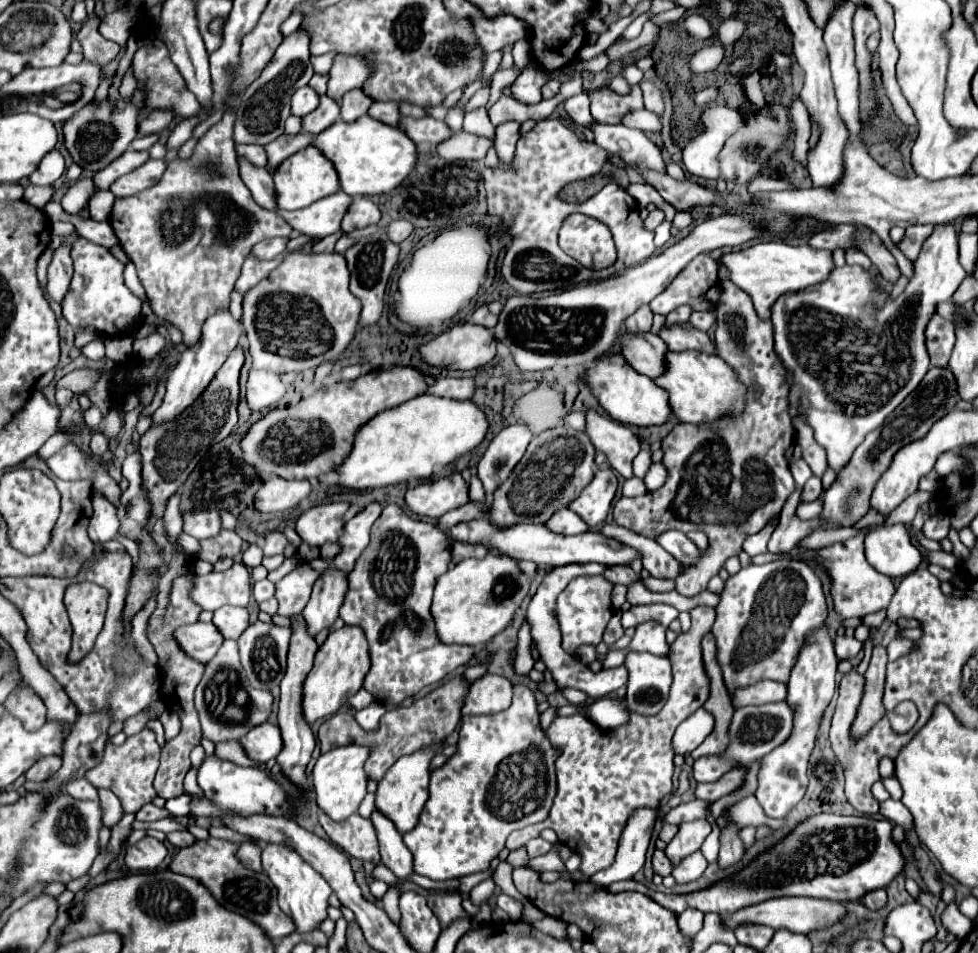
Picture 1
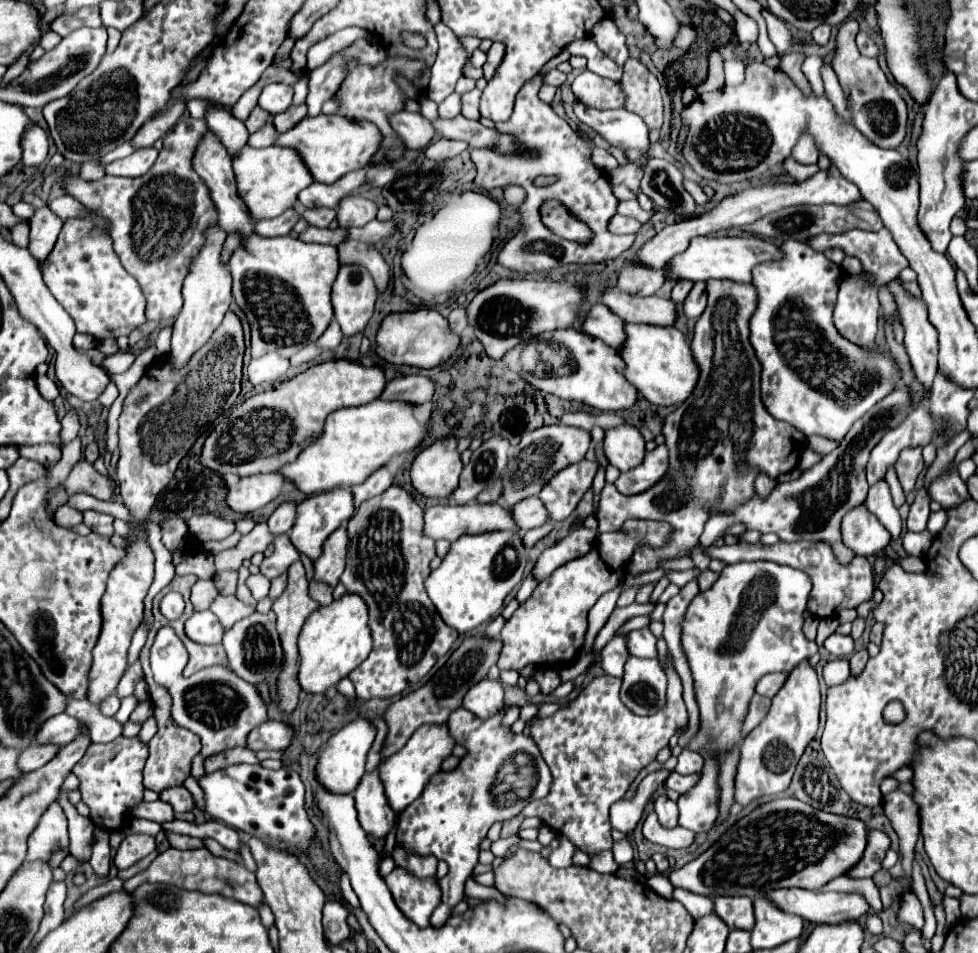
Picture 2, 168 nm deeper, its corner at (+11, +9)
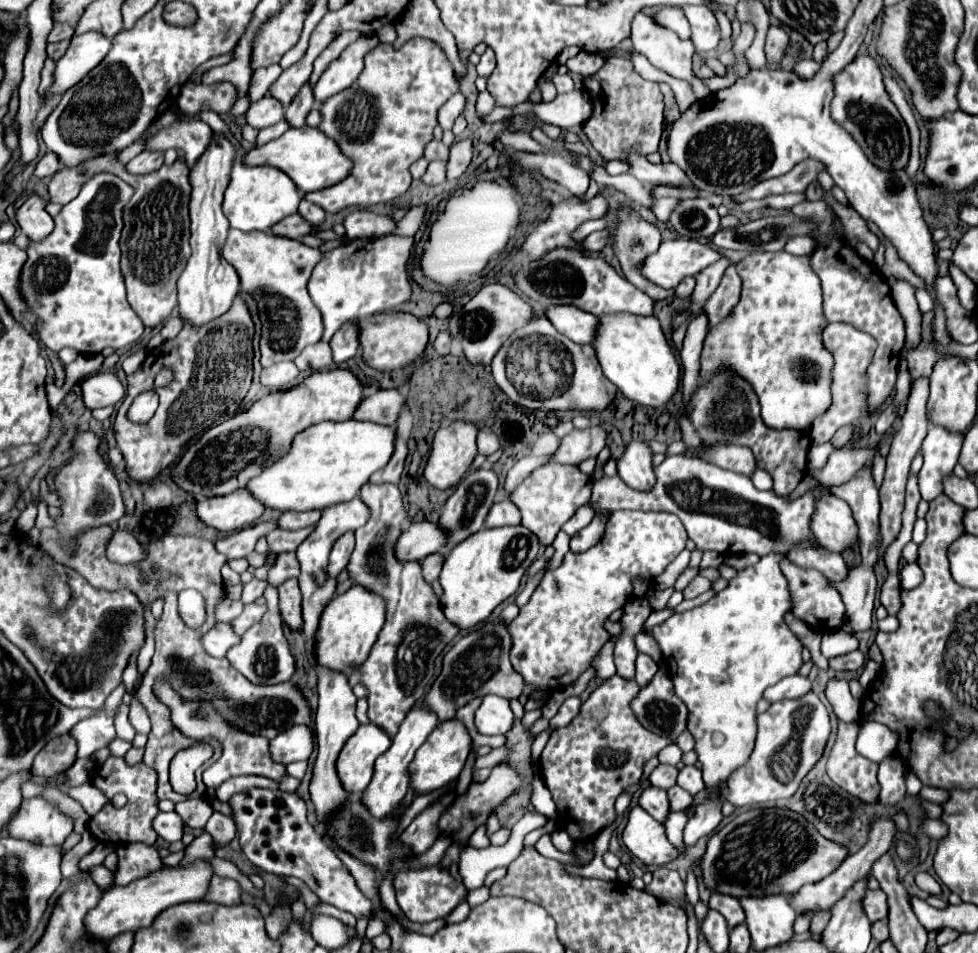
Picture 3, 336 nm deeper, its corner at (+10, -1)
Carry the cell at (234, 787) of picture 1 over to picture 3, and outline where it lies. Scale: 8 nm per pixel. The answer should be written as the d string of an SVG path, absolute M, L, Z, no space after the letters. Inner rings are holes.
M247 788L233 794L229 806L233 810L237 832L241 834L241 850L255 866L277 876L295 876L303 880L321 898L321 902L347 910L355 918L361 914L367 918L373 916L373 904L369 904L369 898L357 890L351 872L325 844L323 834L309 824L307 806L297 792L285 792L279 788Z

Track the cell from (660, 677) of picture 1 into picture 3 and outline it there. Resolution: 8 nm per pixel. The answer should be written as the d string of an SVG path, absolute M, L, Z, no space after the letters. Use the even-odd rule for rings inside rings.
M663 670L639 690L631 702L631 710L641 726L659 736L669 736L671 740L677 740L687 728L687 708L673 692L671 676Z

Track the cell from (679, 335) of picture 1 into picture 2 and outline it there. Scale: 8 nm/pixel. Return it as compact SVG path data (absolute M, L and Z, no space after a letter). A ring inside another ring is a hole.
M616 286L604 288L602 304L606 304L624 322L672 326L676 320L676 308L672 300L658 296L632 296Z

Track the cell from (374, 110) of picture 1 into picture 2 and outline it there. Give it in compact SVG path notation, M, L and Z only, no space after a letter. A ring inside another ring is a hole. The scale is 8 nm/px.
M398 112L390 118L394 130L404 140L404 144L412 150L424 150L436 136L434 126L422 116L412 112Z

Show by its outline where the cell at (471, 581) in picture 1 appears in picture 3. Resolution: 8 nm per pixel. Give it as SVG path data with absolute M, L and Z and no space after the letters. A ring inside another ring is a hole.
M525 526L483 528L459 542L445 558L439 576L443 588L441 608L445 618L461 630L469 630L479 622L485 622L501 602L519 590L525 570L537 558L537 550L539 540Z

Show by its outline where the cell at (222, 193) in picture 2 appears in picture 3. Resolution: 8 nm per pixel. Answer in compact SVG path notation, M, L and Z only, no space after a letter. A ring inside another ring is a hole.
M177 120L177 124L173 124L173 128L165 128L165 132L159 132L151 140L147 140L145 150L165 152L165 144L173 144L171 148L185 150L185 160L187 160L189 168L193 168L211 142L213 142L213 130L205 122Z

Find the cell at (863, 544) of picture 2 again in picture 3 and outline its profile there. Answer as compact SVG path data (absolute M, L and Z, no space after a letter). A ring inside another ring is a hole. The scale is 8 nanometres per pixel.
M825 496L825 500L817 504L811 528L819 544L827 550L841 554L859 548L859 530L851 506L837 496Z

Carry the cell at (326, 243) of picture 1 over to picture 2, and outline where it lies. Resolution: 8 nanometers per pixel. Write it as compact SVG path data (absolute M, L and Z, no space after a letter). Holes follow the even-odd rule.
M304 208L304 220L308 220L312 226L326 228L336 218L334 210L328 208Z

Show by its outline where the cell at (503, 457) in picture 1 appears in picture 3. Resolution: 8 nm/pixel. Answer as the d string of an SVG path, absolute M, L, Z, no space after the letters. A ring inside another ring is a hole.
M479 468L479 470L471 472L467 478L463 478L459 482L457 490L445 502L443 512L441 512L441 518L439 518L439 524L451 532L449 534L447 548L441 550L443 556L447 556L449 550L455 548L461 540L465 540L467 536L471 536L471 534L475 534L475 532L479 532L483 528L485 518L487 518L487 514L489 514L489 510L493 506L497 488L499 488L499 478L497 478L497 474L491 468Z

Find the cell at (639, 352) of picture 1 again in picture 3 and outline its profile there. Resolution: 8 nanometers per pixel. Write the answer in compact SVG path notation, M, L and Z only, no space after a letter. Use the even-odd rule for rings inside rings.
M551 306L547 310L547 318L563 336L577 344L593 344L601 324L597 316L583 312L577 306Z

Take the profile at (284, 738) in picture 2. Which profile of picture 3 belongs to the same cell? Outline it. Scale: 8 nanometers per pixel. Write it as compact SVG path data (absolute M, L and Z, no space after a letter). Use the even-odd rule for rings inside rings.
M293 726L269 740L269 754L279 764L307 760L313 750L313 732L309 726Z

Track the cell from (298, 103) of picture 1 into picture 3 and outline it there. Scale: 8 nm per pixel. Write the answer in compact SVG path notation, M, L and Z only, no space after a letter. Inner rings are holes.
M263 96L259 102L255 102L247 110L245 116L247 116L247 124L251 124L253 128L261 130L261 128L277 124L285 116L285 110L283 110L283 104L277 98Z

